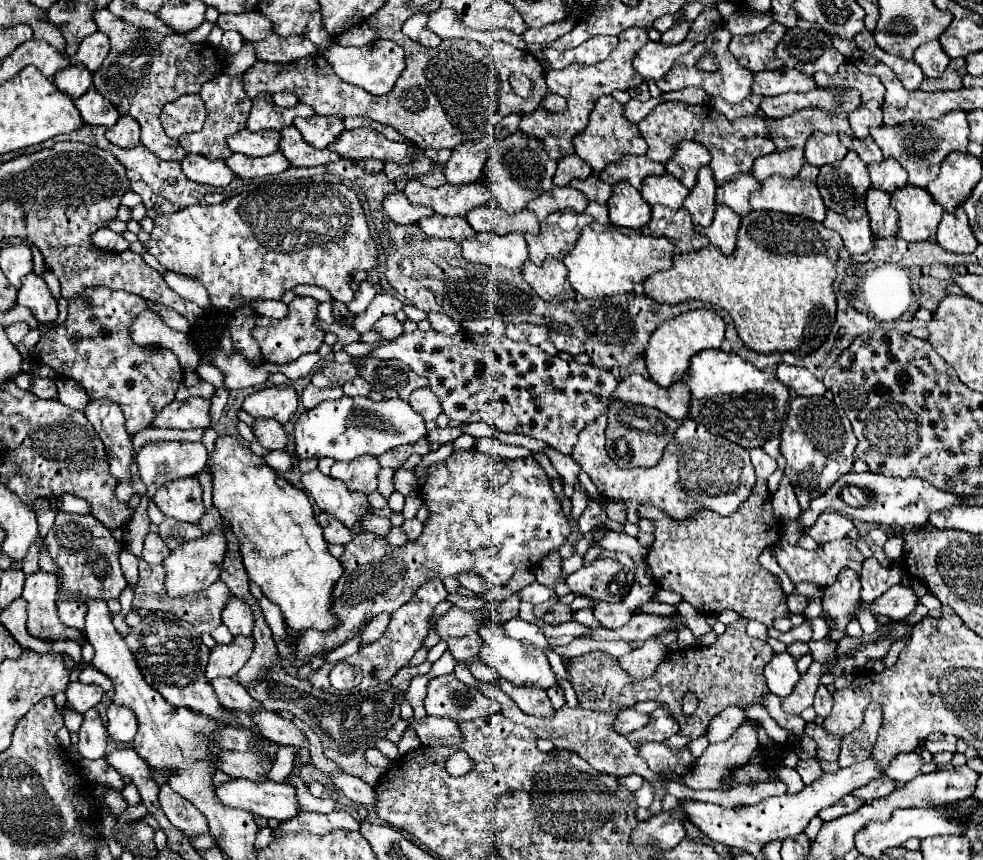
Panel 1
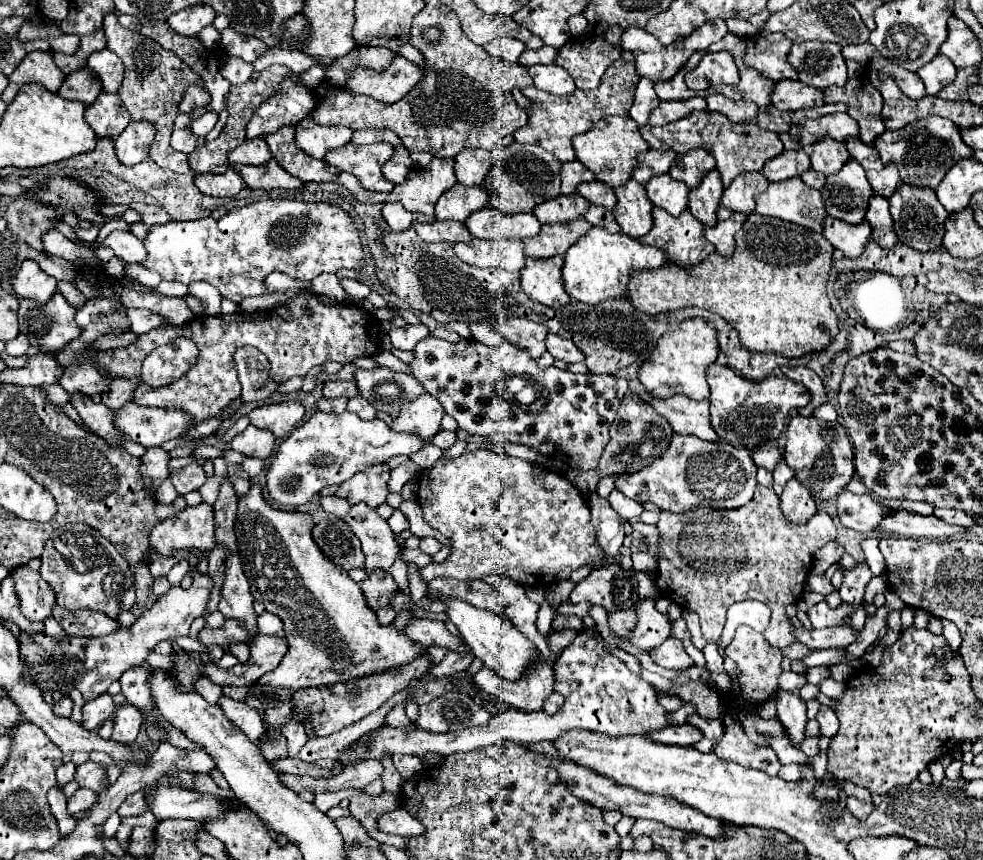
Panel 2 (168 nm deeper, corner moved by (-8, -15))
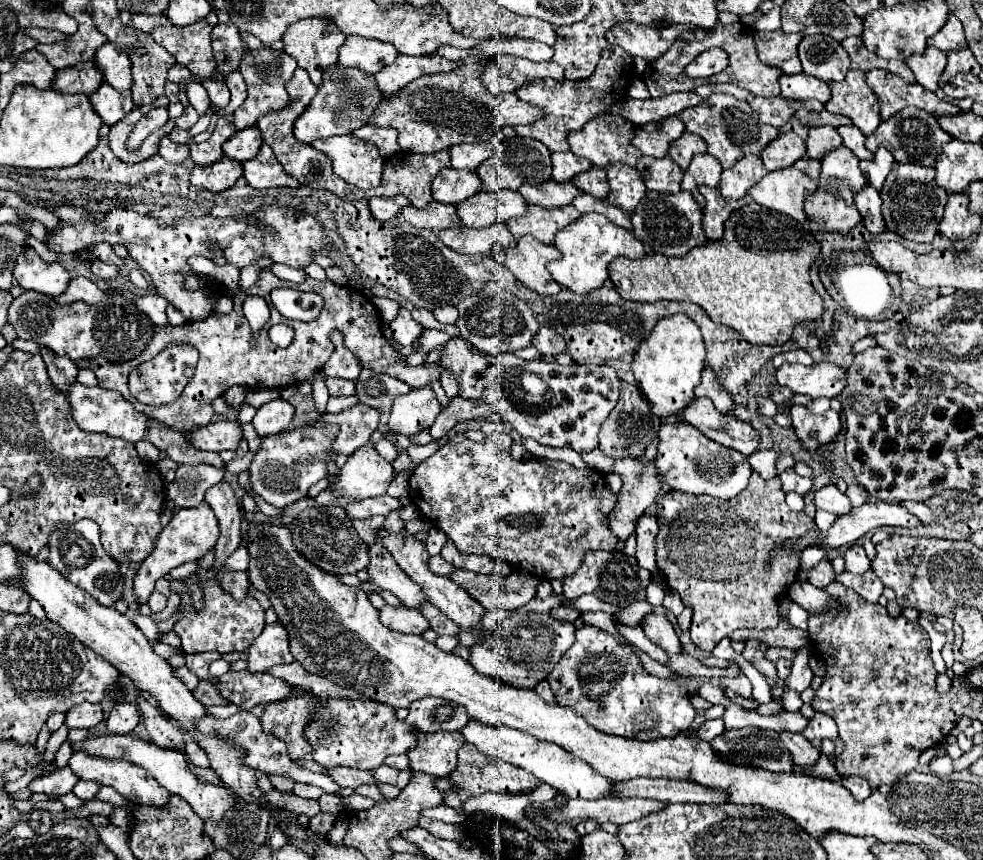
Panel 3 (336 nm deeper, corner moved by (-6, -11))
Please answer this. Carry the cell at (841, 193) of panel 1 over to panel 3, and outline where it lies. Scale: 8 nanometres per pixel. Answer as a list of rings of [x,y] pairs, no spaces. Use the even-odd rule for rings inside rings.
[[[837,147],[825,155],[819,187],[853,205],[853,197],[863,189],[865,177],[859,169],[859,159],[847,147]]]

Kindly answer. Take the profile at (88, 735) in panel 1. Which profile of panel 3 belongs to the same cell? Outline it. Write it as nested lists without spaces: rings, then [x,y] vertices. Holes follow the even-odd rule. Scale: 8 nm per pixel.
[[[63,767],[63,769],[57,769],[55,773],[47,775],[47,777],[39,777],[39,779],[33,779],[29,783],[29,789],[33,793],[45,793],[45,795],[65,795],[69,793],[75,783],[77,783],[77,775],[73,775],[73,771],[69,771],[69,767]]]

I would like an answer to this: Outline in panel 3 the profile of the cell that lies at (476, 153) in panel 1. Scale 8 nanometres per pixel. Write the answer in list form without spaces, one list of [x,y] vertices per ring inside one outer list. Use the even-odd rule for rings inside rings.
[[[475,143],[475,145],[453,145],[449,149],[451,165],[455,169],[469,169],[475,171],[487,157],[493,155],[493,149],[489,149],[487,143]]]

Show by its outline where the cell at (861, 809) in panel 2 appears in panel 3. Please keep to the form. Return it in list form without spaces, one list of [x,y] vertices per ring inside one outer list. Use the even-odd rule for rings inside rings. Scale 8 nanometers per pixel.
[[[841,777],[841,783],[851,791],[851,795],[857,801],[863,801],[871,795],[871,787],[869,783],[865,783],[865,779],[857,779],[857,777]]]

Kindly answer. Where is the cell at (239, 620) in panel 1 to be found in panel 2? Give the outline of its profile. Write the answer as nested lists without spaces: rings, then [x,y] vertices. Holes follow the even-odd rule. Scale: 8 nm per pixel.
[[[225,553],[225,581],[221,587],[221,601],[219,601],[219,611],[225,617],[239,619],[245,623],[251,635],[257,635],[257,615],[253,611],[253,597],[249,593],[249,581],[243,575],[241,569],[241,557],[239,553]]]

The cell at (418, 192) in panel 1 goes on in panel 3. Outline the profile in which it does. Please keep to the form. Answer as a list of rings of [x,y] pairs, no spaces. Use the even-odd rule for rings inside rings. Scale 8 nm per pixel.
[[[443,169],[431,185],[433,199],[445,205],[459,205],[481,191],[481,179],[475,171]]]

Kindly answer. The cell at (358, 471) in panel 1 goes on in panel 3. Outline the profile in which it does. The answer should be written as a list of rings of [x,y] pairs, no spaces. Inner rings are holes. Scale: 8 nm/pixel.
[[[371,443],[349,455],[347,463],[339,469],[339,477],[333,487],[321,491],[315,501],[329,505],[337,499],[359,501],[367,497],[385,495],[393,481],[393,467],[387,463]]]

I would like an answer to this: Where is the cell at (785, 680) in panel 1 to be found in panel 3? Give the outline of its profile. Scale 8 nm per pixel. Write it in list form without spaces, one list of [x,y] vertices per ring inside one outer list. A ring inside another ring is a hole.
[[[781,731],[779,733],[779,739],[781,743],[791,751],[793,755],[793,761],[801,767],[811,767],[815,765],[815,761],[819,759],[819,751],[801,735],[801,733],[787,733],[787,731]]]

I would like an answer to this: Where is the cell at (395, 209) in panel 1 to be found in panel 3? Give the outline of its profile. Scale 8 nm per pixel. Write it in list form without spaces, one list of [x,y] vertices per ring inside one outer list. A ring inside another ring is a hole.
[[[397,195],[397,197],[373,197],[369,199],[369,209],[375,219],[379,221],[389,221],[393,219],[403,207],[409,207],[409,199]]]

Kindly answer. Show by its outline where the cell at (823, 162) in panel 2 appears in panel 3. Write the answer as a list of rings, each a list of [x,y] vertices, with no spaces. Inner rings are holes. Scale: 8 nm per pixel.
[[[823,125],[823,127],[813,127],[809,129],[809,137],[807,137],[807,155],[811,159],[823,159],[829,151],[841,147],[843,139],[841,135],[837,133],[837,129],[829,127],[829,125]]]

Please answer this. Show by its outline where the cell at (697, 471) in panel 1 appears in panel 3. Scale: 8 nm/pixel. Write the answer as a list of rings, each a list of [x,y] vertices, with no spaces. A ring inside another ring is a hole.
[[[669,421],[661,425],[659,431],[659,451],[655,457],[657,471],[661,471],[661,481],[669,485],[671,491],[681,491],[681,493],[693,493],[693,495],[713,495],[717,499],[733,499],[737,497],[749,483],[749,475],[753,473],[753,467],[749,467],[749,459],[733,449],[727,449],[711,439],[707,439],[701,431],[697,431],[693,425],[683,423],[683,421]]]

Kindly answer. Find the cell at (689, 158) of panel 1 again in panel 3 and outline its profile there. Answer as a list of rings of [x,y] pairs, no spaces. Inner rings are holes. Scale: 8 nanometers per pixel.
[[[687,131],[677,141],[673,141],[671,149],[669,149],[669,157],[683,171],[689,167],[693,155],[697,155],[697,153],[707,153],[707,145],[705,145],[705,141],[701,137],[693,135],[693,133],[687,133]]]

